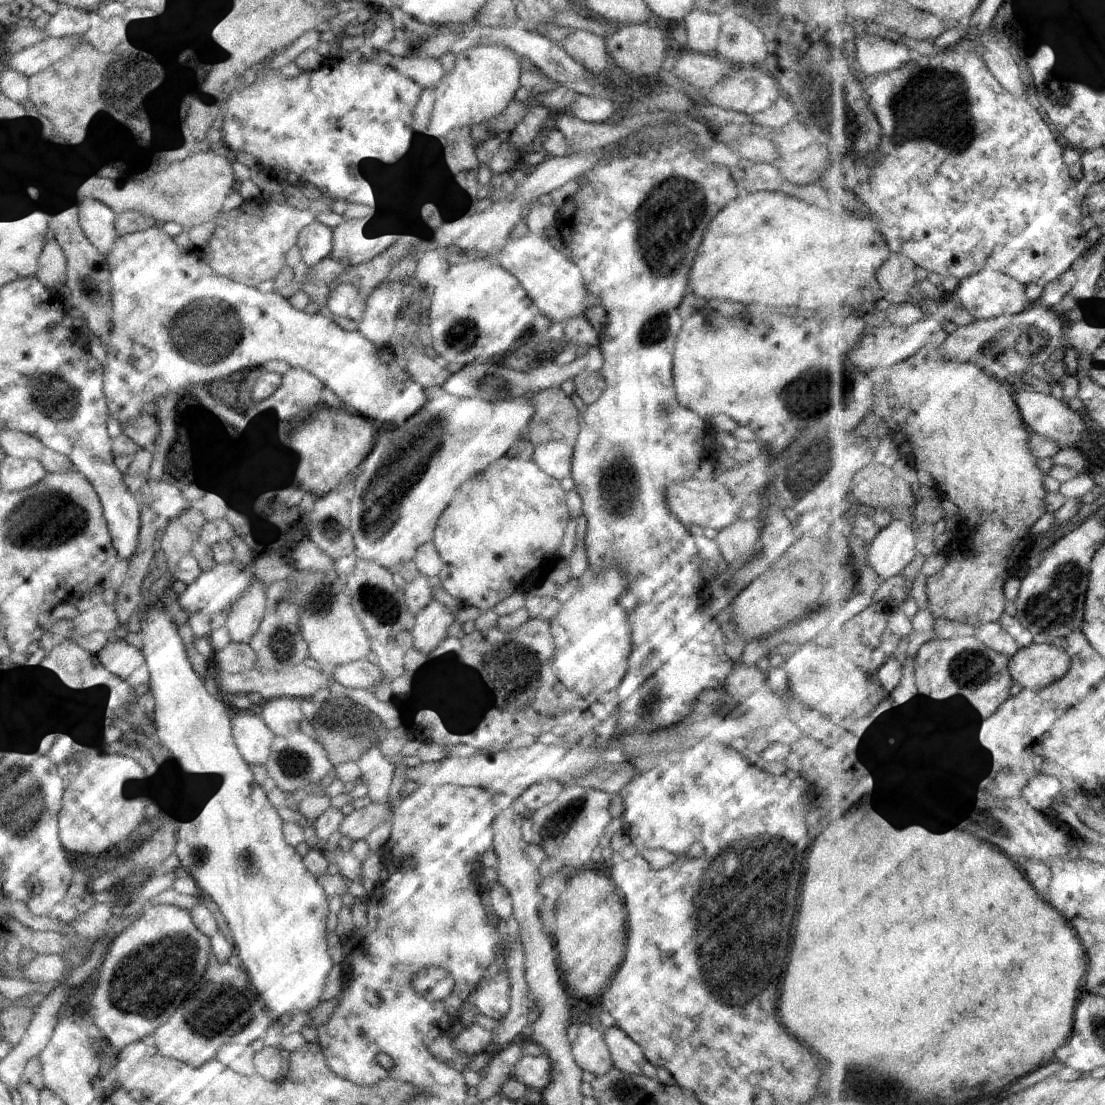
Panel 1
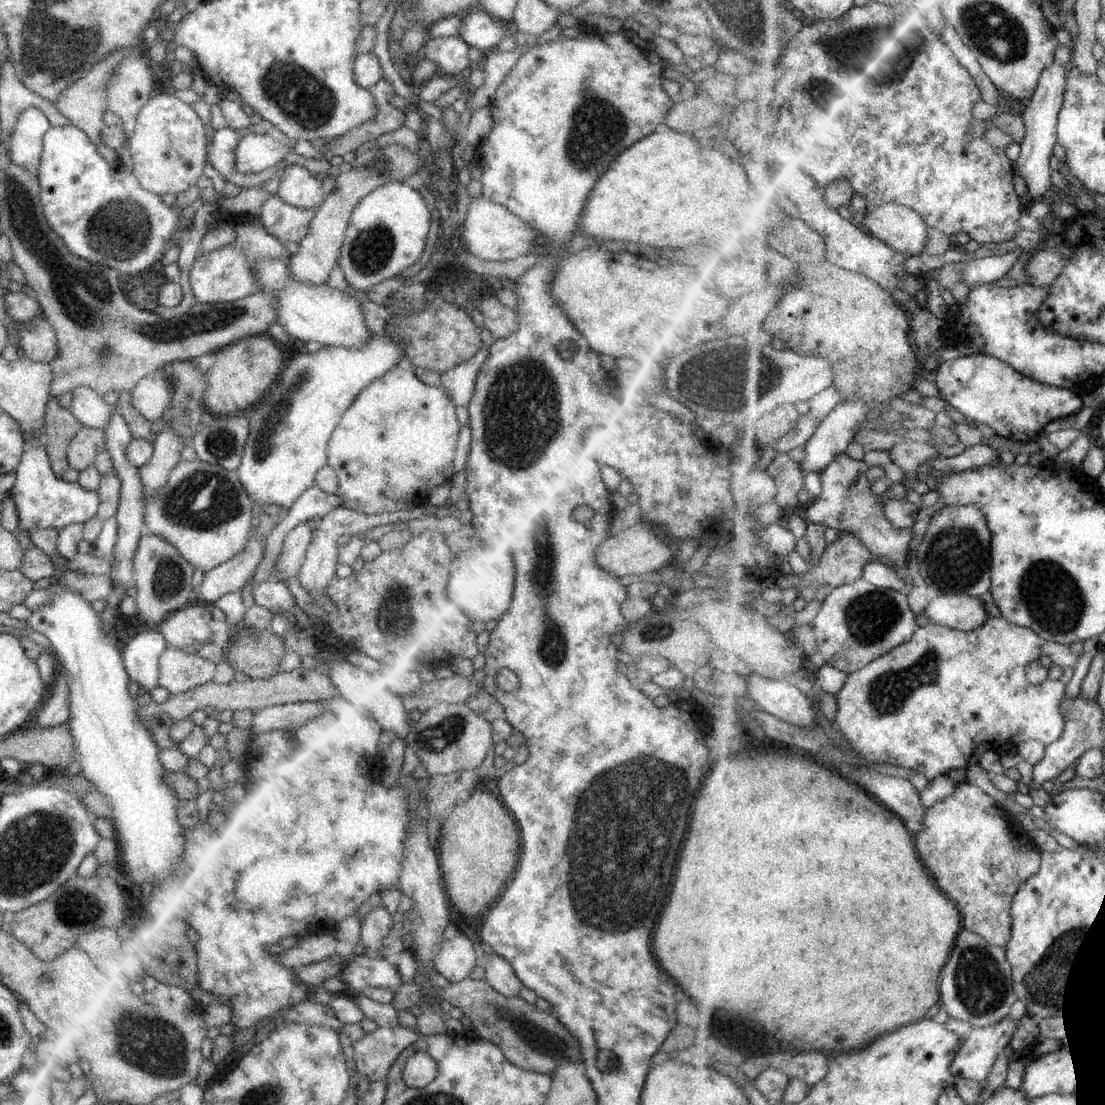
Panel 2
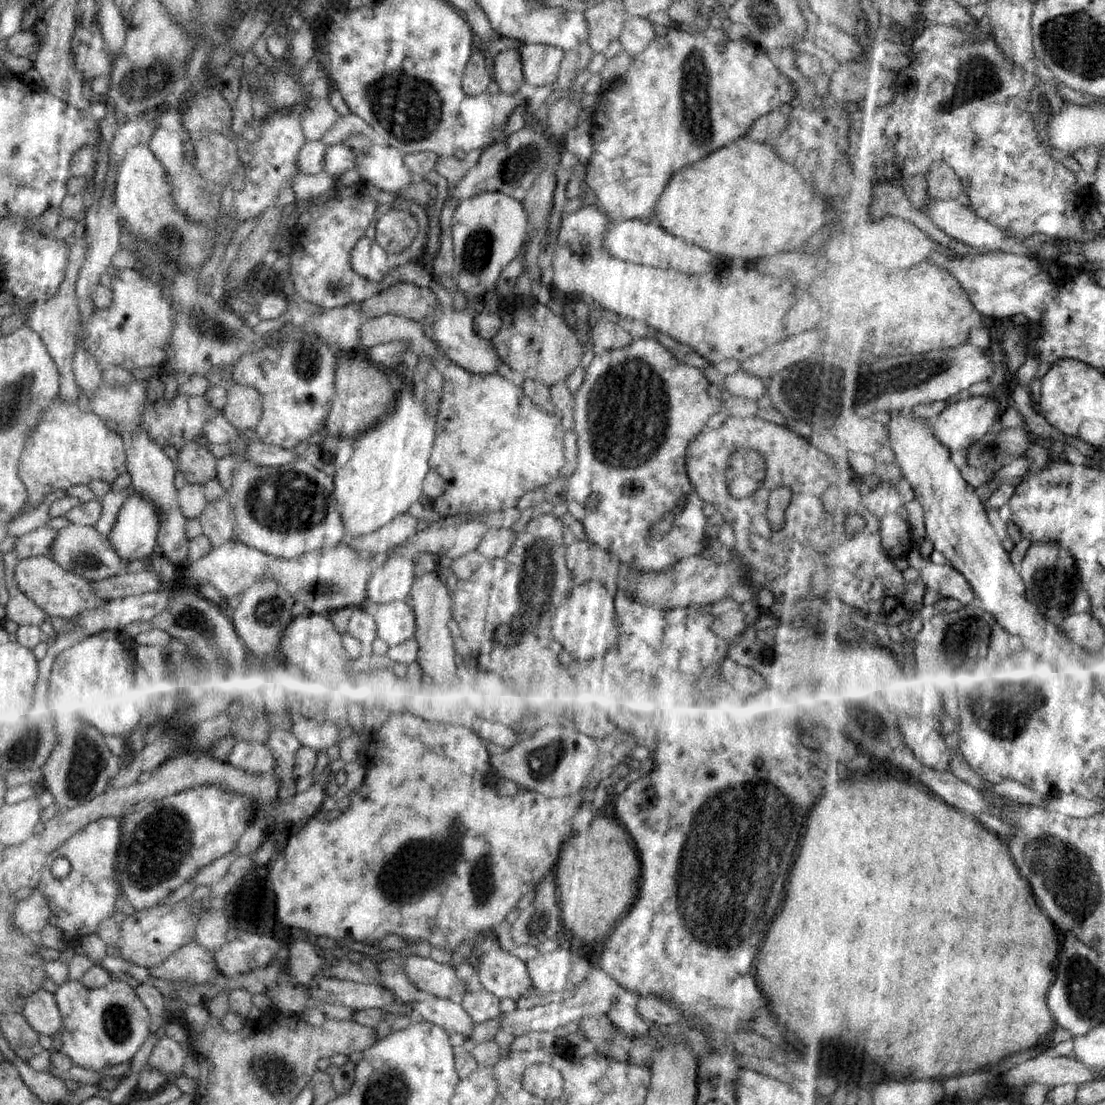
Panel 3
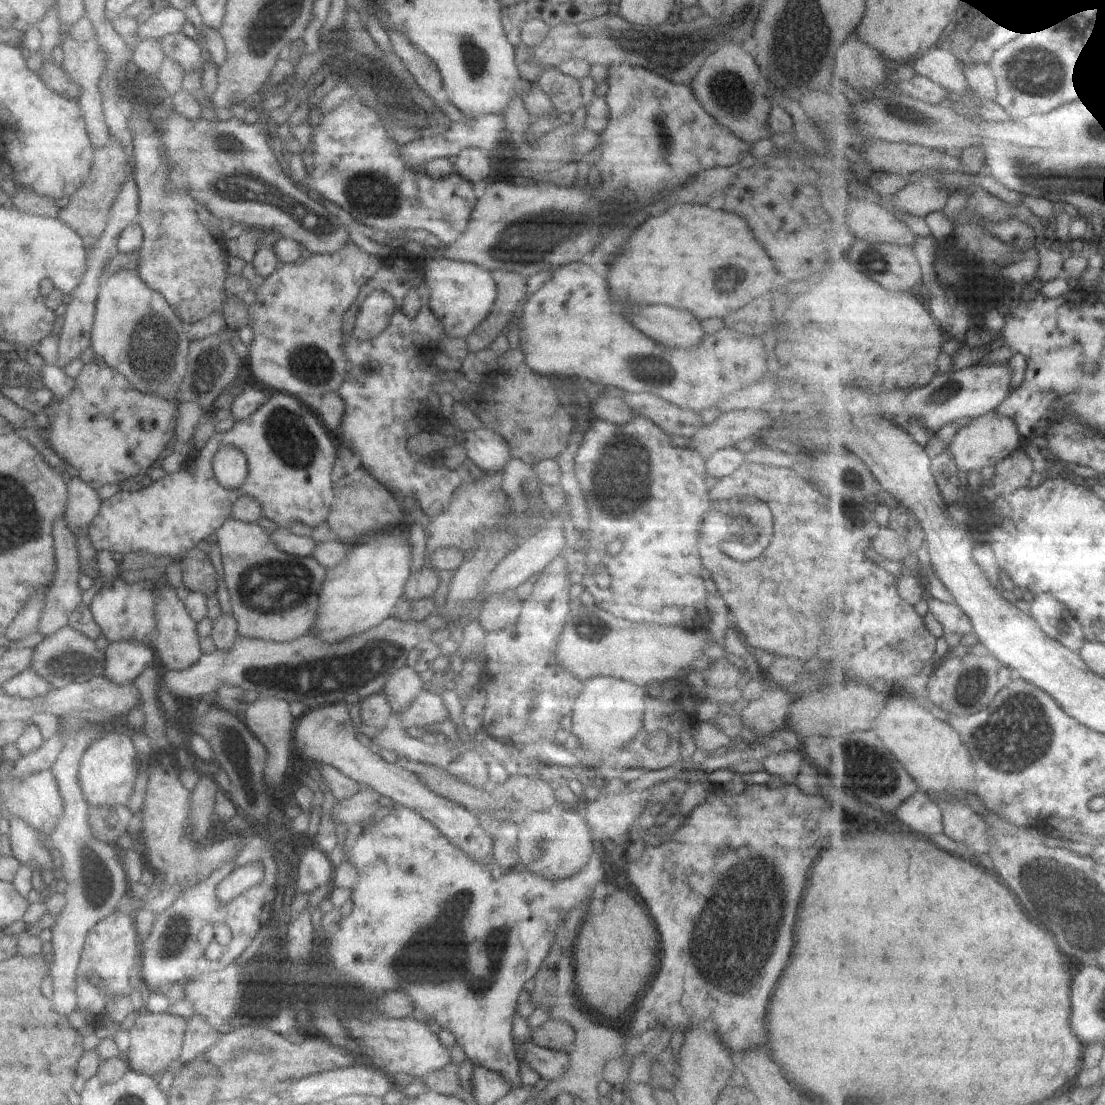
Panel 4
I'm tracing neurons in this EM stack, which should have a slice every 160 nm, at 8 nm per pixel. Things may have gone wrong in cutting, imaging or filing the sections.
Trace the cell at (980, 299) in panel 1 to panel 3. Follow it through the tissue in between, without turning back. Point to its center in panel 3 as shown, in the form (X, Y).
(960, 223)

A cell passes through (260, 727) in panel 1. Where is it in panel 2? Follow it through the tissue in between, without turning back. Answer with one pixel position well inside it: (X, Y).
(141, 654)

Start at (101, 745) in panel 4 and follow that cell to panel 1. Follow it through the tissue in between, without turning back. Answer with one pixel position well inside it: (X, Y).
(102, 802)

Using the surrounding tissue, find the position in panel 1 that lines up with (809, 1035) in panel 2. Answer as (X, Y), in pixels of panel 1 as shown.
(943, 1095)

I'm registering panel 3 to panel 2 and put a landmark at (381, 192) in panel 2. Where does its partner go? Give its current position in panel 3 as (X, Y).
(487, 198)

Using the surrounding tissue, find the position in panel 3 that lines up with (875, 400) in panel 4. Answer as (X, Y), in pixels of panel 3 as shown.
(889, 355)

